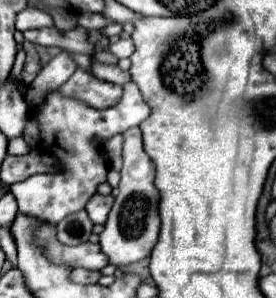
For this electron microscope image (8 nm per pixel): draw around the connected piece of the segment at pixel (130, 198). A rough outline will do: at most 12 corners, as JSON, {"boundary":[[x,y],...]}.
{"boundary":[[141,130],[123,132],[119,194],[101,232],[115,266],[157,244],[159,194]]}

